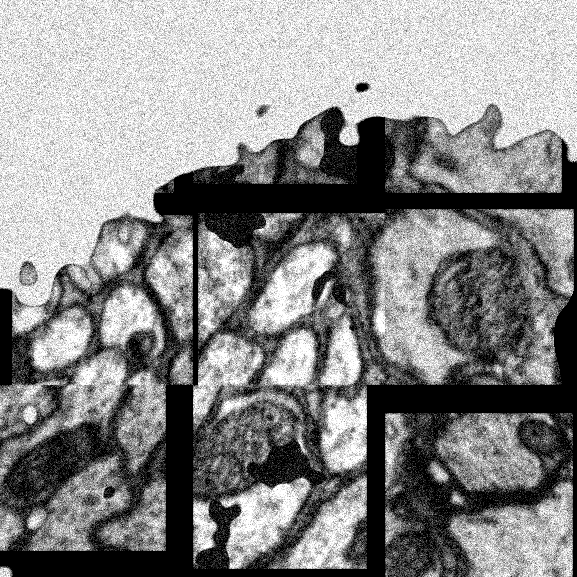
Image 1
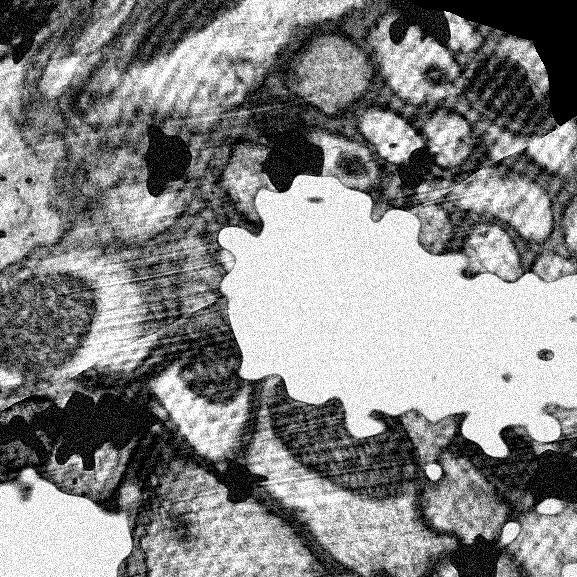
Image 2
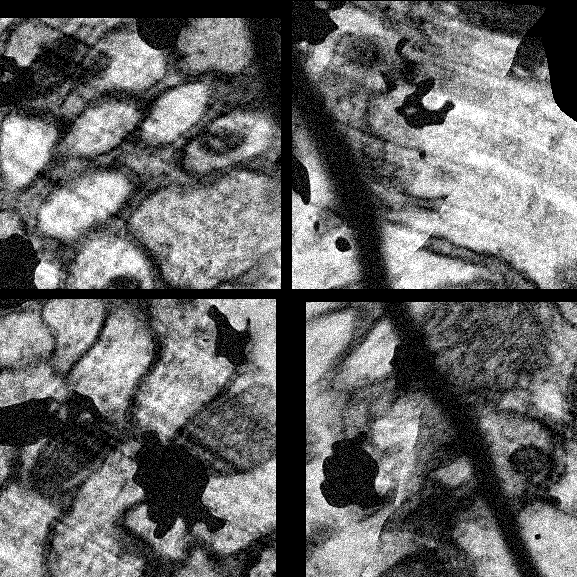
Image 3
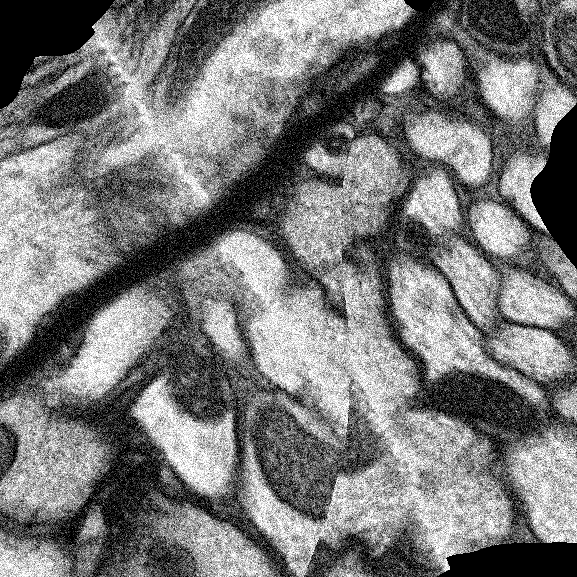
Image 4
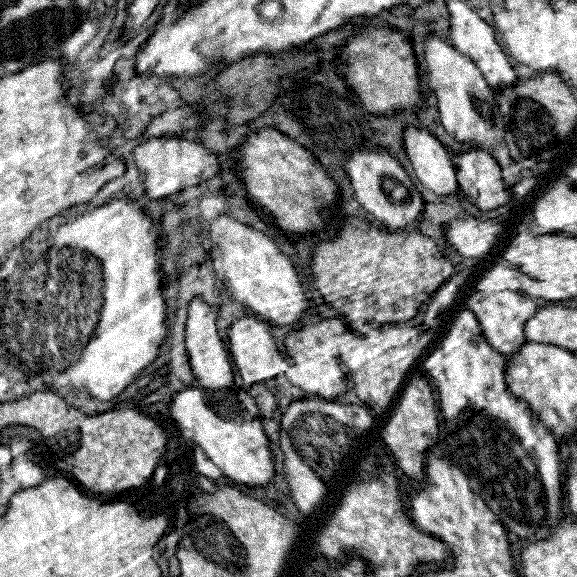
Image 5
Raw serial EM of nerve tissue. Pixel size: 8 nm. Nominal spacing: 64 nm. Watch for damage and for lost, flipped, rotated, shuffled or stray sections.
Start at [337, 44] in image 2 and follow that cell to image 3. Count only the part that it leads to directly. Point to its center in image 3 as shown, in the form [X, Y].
[223, 35]

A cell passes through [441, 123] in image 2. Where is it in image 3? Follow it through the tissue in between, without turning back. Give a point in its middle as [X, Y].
[97, 131]

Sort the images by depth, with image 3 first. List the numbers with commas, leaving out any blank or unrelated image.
3, 1, 5, 4, 2

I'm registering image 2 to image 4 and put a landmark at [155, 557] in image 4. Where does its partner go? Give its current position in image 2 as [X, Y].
[170, 519]

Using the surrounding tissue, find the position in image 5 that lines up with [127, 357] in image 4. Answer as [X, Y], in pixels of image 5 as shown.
[121, 370]

